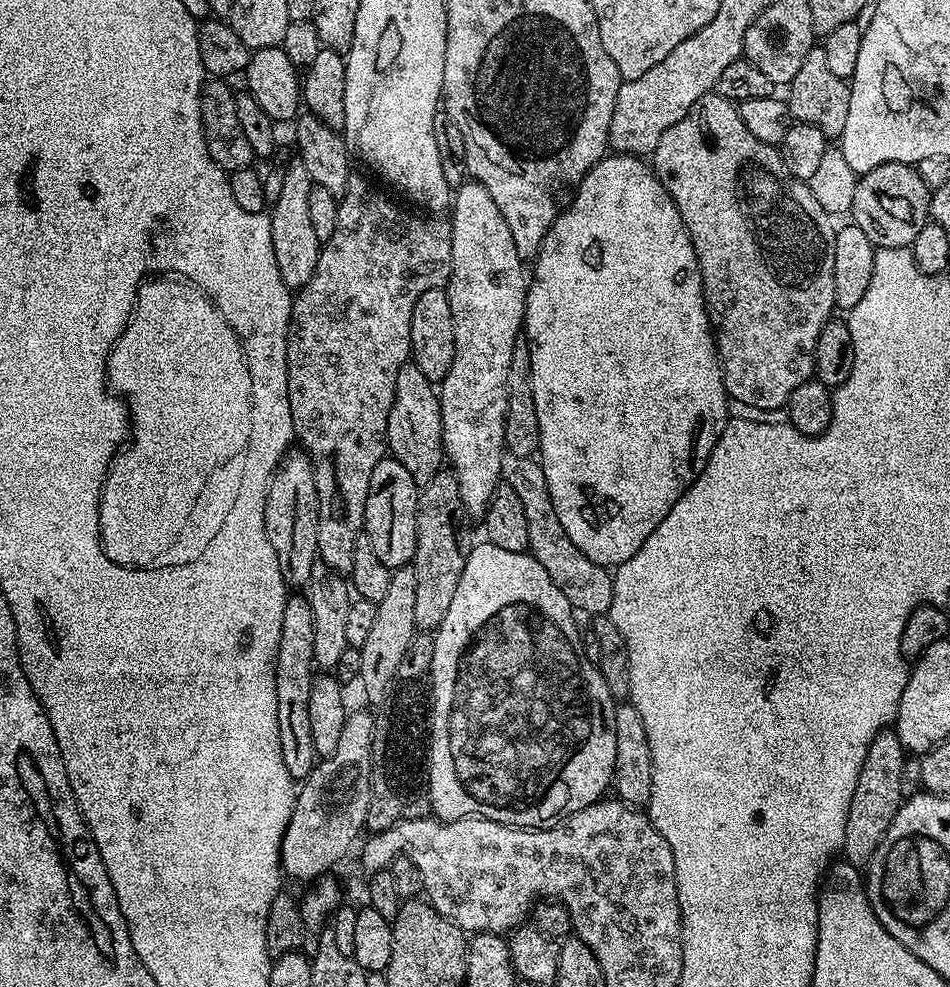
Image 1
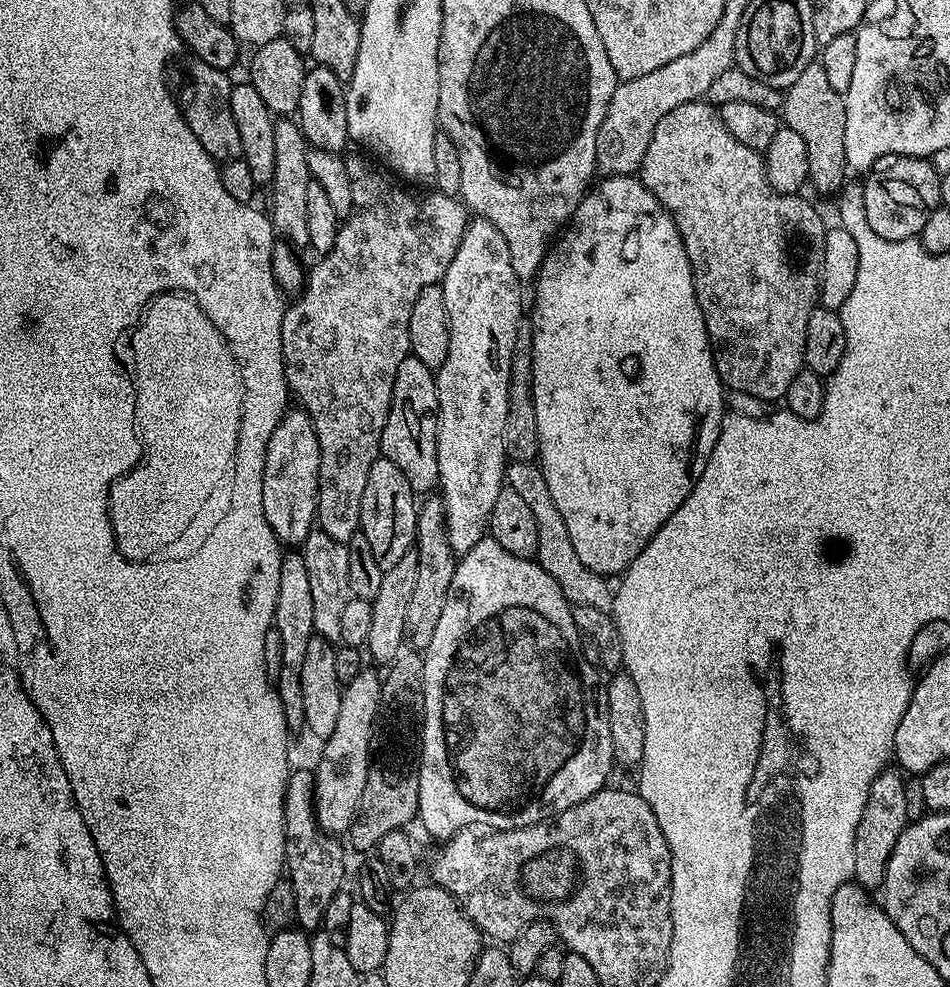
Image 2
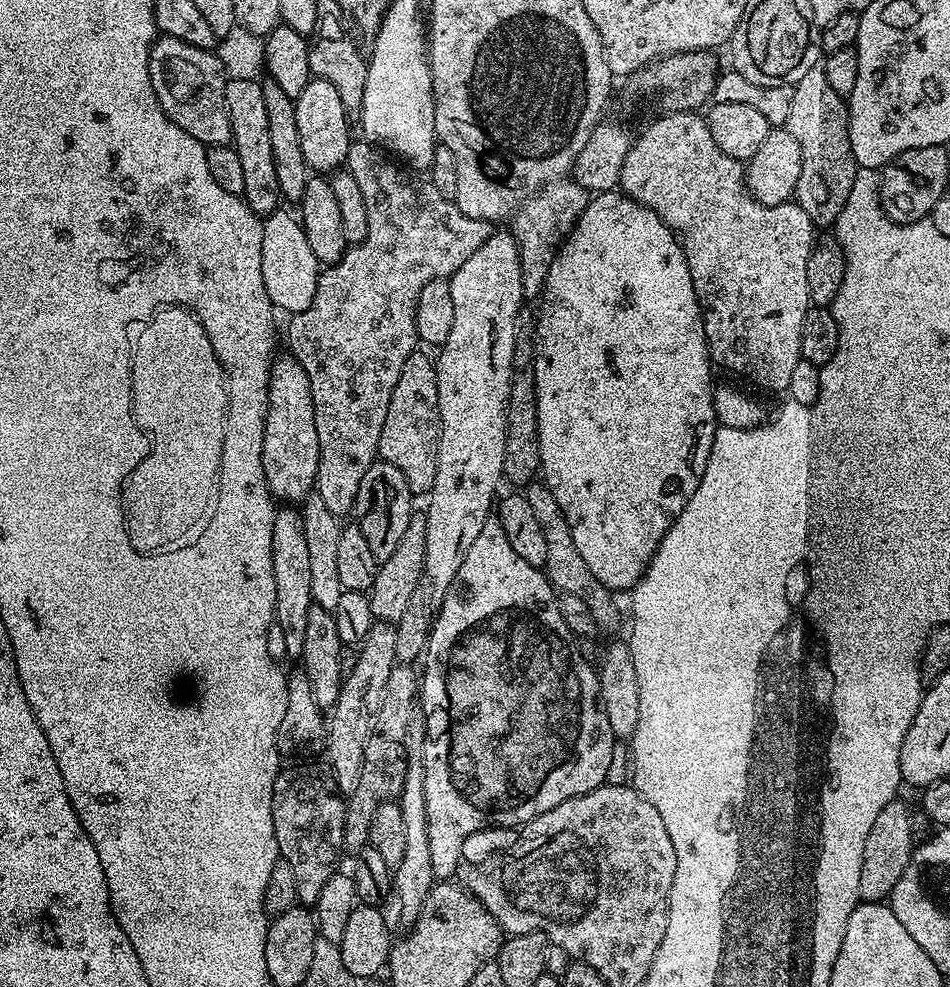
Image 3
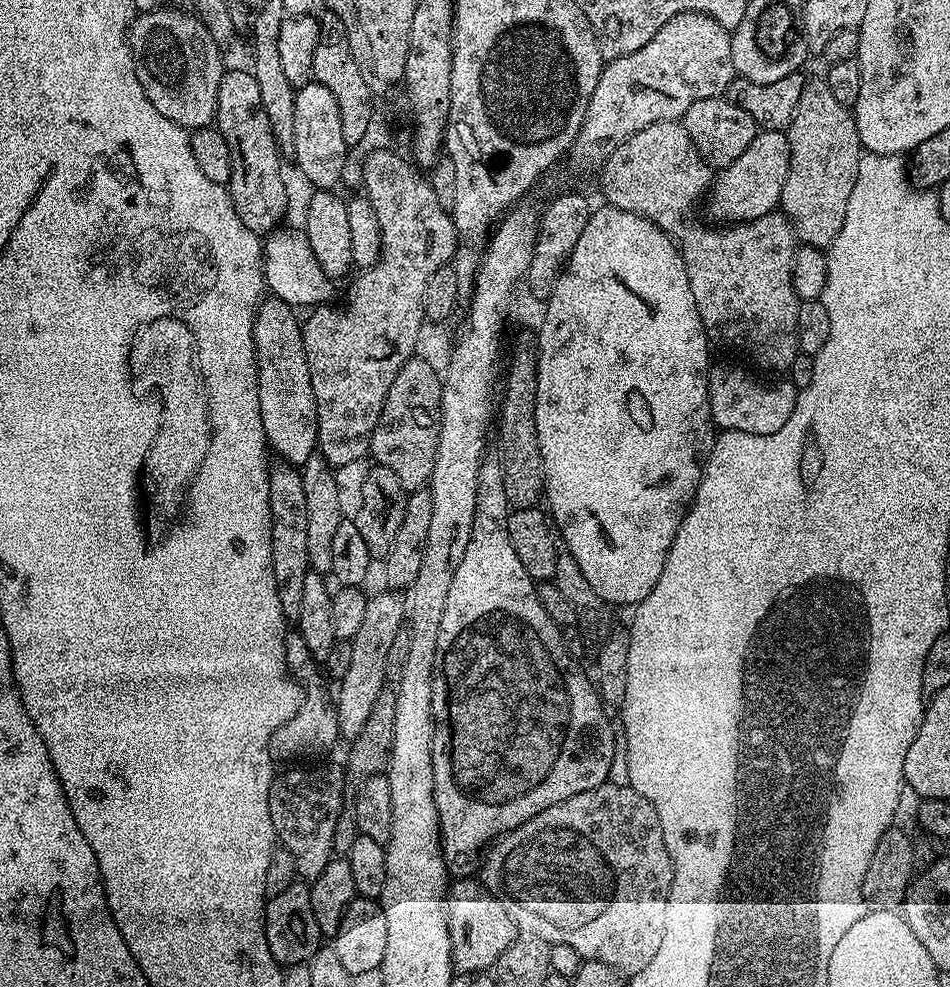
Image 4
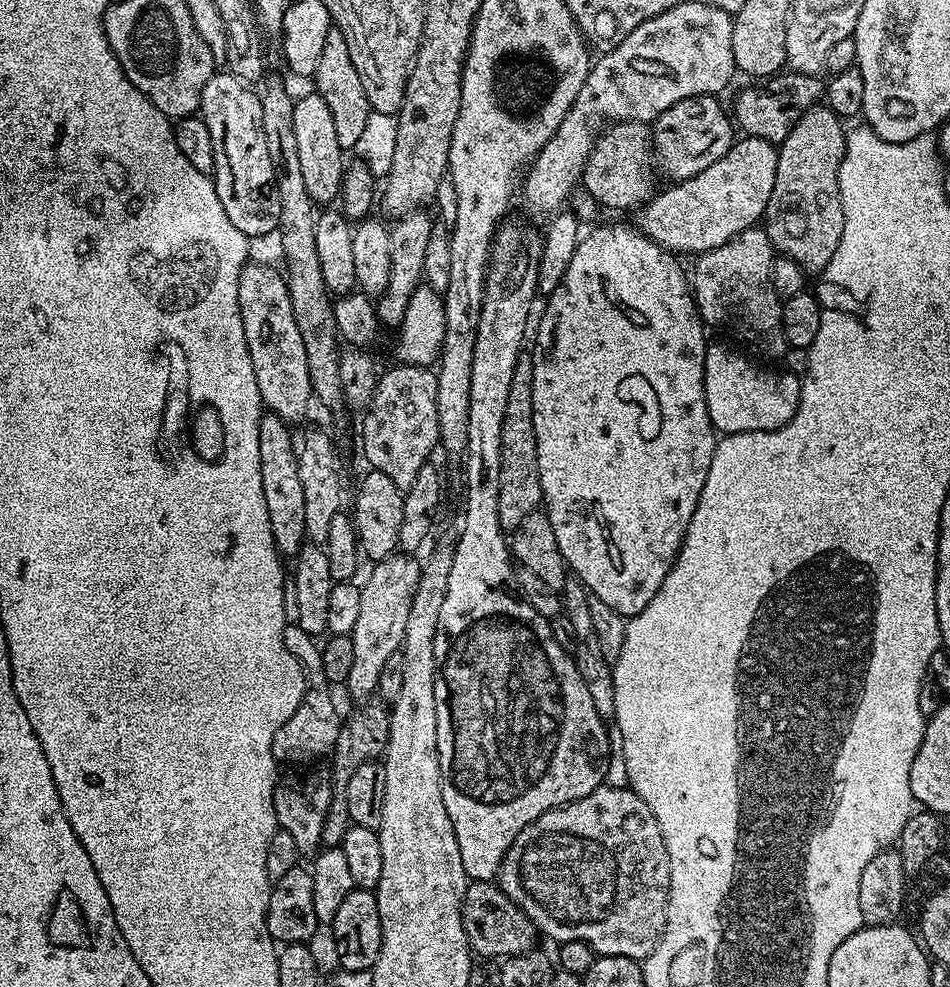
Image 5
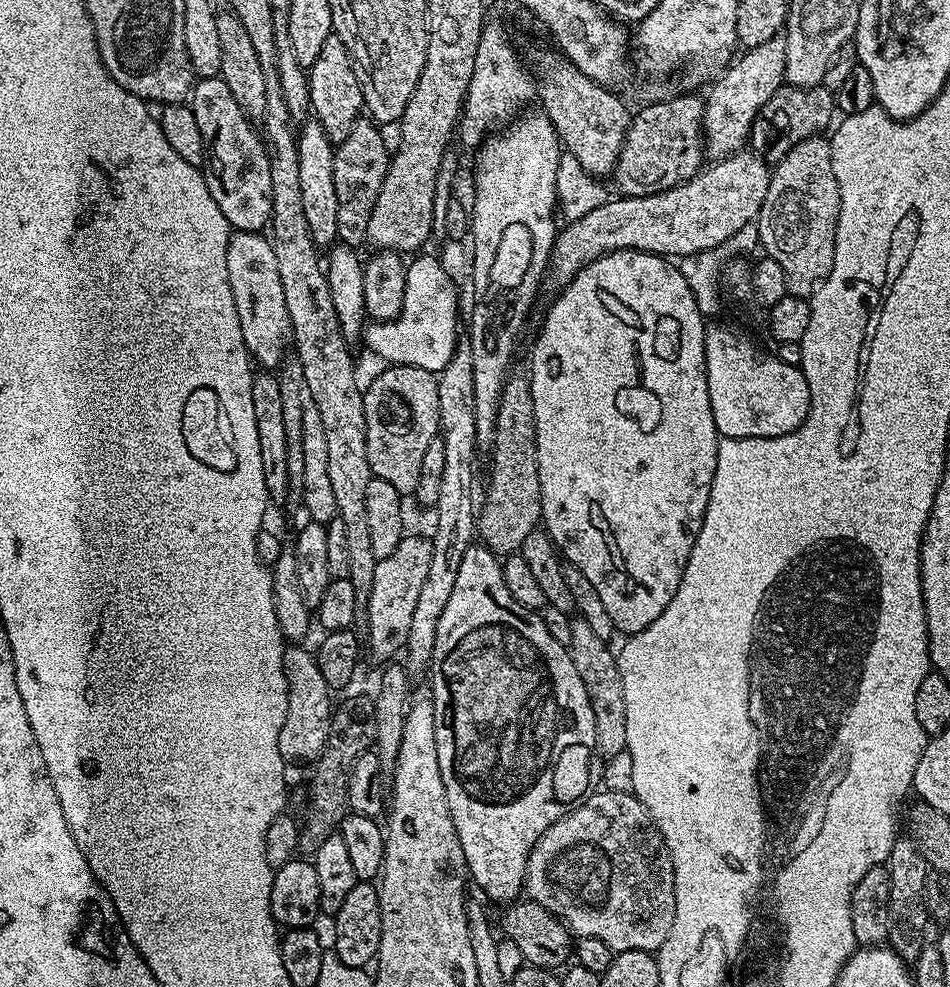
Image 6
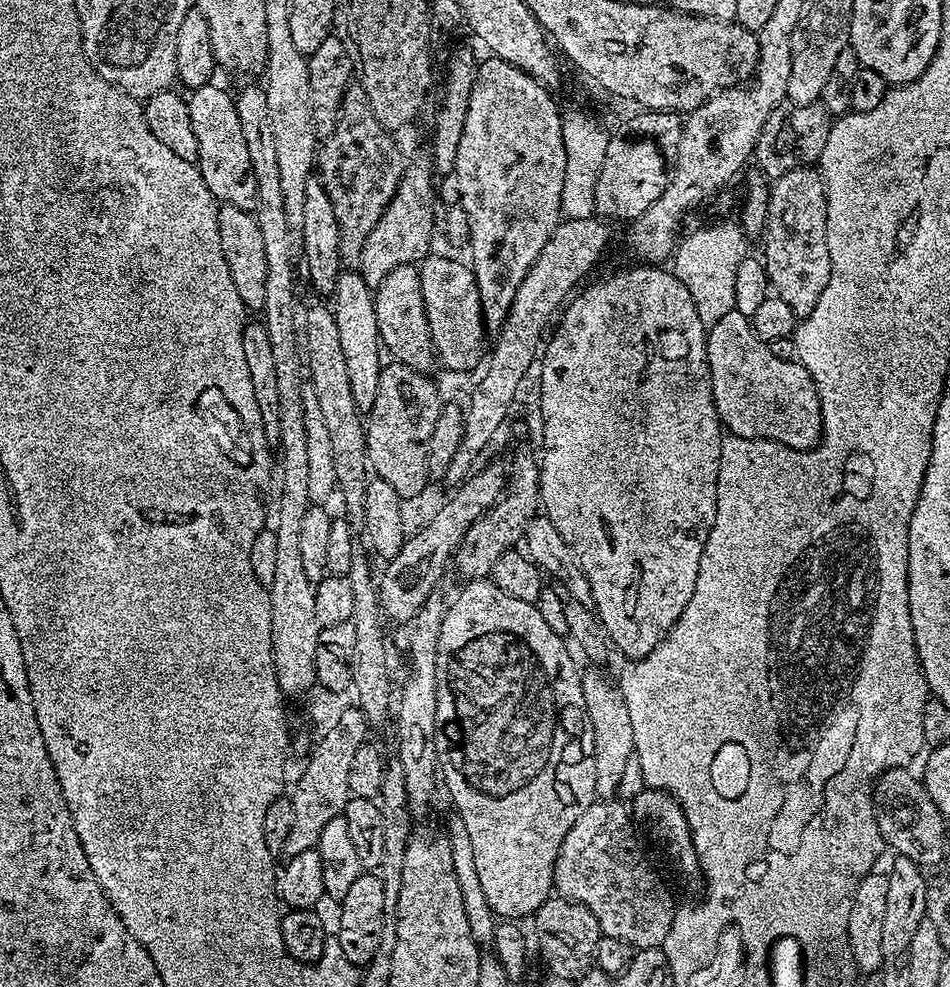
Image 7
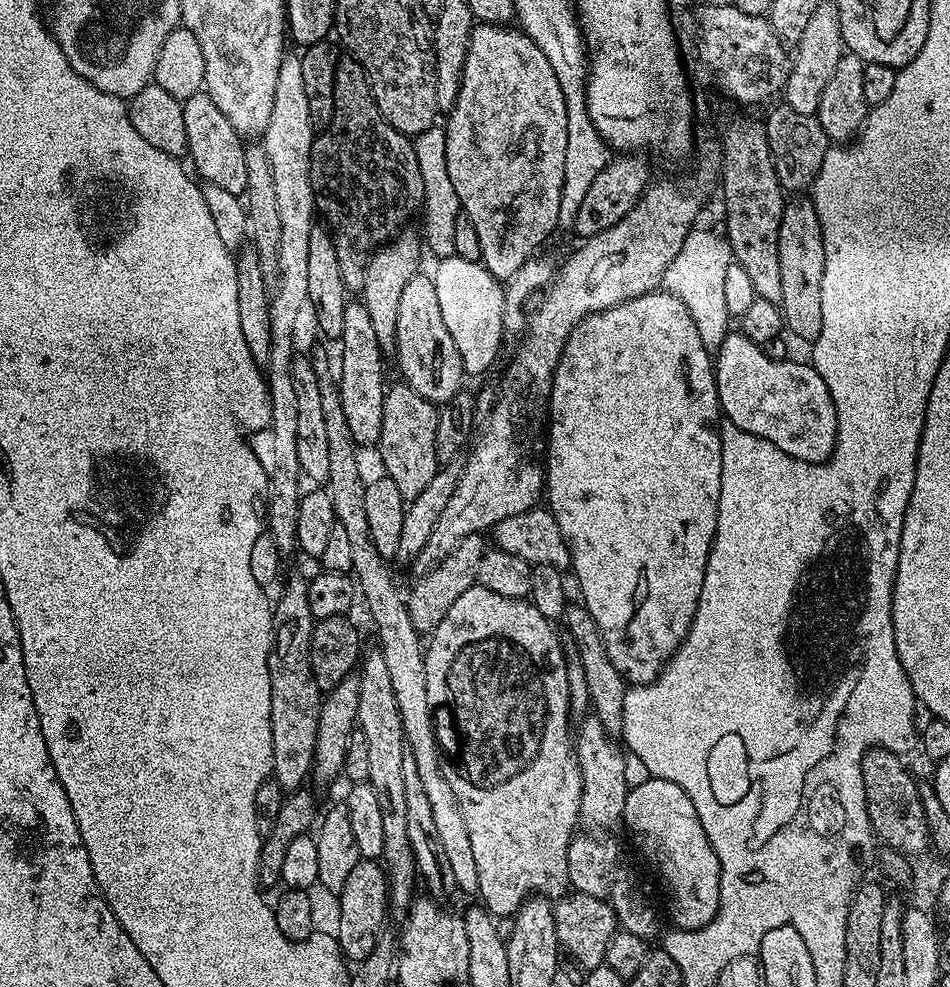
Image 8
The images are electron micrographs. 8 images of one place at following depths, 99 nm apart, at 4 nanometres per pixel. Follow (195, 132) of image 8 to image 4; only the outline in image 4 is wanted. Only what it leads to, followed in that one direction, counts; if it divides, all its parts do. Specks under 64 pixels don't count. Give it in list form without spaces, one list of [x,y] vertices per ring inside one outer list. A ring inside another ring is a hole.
[[[225,71],[222,82],[218,86],[218,106],[214,127],[226,138],[226,146],[230,146],[230,162],[232,173],[227,184],[228,195],[234,202],[234,210],[238,210],[238,218],[242,218],[242,226],[246,226],[257,234],[268,234],[279,225],[284,211],[288,208],[288,192],[284,189],[284,176],[280,173],[280,160],[276,140],[272,136],[270,118],[266,118],[266,110],[262,106],[262,93],[258,90],[258,82],[251,71]]]

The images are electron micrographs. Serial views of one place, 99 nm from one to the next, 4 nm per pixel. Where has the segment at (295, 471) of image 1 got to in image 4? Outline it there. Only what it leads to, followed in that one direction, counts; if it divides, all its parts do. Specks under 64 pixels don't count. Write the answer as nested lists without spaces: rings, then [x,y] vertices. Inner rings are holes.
[[[264,298],[260,301],[260,307],[256,309],[256,321],[254,322],[254,346],[256,347],[256,368],[260,371],[258,378],[258,402],[260,403],[260,413],[262,414],[262,430],[268,439],[269,449],[273,453],[281,452],[283,459],[293,466],[302,466],[317,451],[318,441],[320,439],[320,421],[316,419],[316,399],[314,398],[314,390],[310,382],[310,370],[306,362],[306,350],[304,349],[304,333],[302,331],[301,321],[296,321],[297,314],[285,301],[275,298]]]

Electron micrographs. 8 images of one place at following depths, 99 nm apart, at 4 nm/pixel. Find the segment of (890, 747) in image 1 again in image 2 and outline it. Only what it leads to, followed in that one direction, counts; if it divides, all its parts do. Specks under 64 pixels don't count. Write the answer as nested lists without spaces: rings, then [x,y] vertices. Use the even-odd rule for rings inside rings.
[[[885,770],[878,774],[878,778],[874,778],[874,782],[870,786],[868,801],[862,812],[862,818],[858,822],[856,841],[854,842],[852,875],[855,883],[869,890],[879,889],[883,885],[888,859],[898,842],[898,838],[910,823],[906,816],[906,799],[903,790],[905,777],[899,771],[896,772]]]

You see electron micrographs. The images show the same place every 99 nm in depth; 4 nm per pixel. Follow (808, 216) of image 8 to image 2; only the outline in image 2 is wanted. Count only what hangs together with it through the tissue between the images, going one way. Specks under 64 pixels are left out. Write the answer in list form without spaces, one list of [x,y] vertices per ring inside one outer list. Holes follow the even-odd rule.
[[[813,62],[798,74],[798,82],[794,82],[784,92],[782,105],[782,124],[790,130],[798,130],[806,142],[808,155],[808,178],[811,187],[820,192],[841,191],[848,168],[846,158],[846,106],[841,92],[833,90],[826,78],[826,70],[822,70],[819,62]]]

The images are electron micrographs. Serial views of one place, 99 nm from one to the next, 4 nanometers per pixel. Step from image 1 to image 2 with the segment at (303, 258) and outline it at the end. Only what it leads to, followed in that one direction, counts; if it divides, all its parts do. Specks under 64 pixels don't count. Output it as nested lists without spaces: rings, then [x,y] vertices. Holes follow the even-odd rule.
[[[280,118],[274,123],[274,174],[272,191],[272,212],[270,219],[277,237],[302,250],[308,248],[310,233],[306,227],[306,190],[310,190],[312,175],[308,165],[310,145],[302,134],[299,123],[292,118]]]

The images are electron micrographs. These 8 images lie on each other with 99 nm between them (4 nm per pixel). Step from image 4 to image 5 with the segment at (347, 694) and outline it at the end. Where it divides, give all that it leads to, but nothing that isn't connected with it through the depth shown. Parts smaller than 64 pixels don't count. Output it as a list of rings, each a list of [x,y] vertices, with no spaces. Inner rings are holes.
[[[393,554],[371,565],[372,573],[360,584],[362,599],[358,609],[358,622],[350,633],[354,642],[354,663],[346,681],[346,689],[356,702],[363,702],[376,692],[382,666],[390,654],[401,651],[406,634],[406,622],[414,594],[418,590],[421,561],[412,554]]]

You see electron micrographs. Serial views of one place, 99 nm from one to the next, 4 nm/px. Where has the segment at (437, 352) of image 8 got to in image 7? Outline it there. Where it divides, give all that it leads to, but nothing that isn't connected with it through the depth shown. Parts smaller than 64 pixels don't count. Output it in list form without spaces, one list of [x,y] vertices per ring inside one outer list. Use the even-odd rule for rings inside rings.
[[[416,264],[397,266],[390,270],[380,284],[375,285],[374,314],[378,314],[378,334],[381,345],[386,349],[393,361],[405,364],[414,370],[425,374],[431,373],[432,367],[437,367],[436,348],[432,345],[430,326],[426,318],[426,310],[422,302],[422,284],[420,270]]]

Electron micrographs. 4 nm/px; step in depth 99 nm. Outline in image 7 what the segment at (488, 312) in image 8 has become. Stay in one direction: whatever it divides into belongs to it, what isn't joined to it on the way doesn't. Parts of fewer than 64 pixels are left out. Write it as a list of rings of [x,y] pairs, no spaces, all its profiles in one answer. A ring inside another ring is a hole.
[[[429,254],[424,257],[419,270],[422,302],[439,363],[445,364],[452,372],[479,369],[486,356],[486,333],[478,286],[471,267],[467,263],[459,264],[448,256]]]

